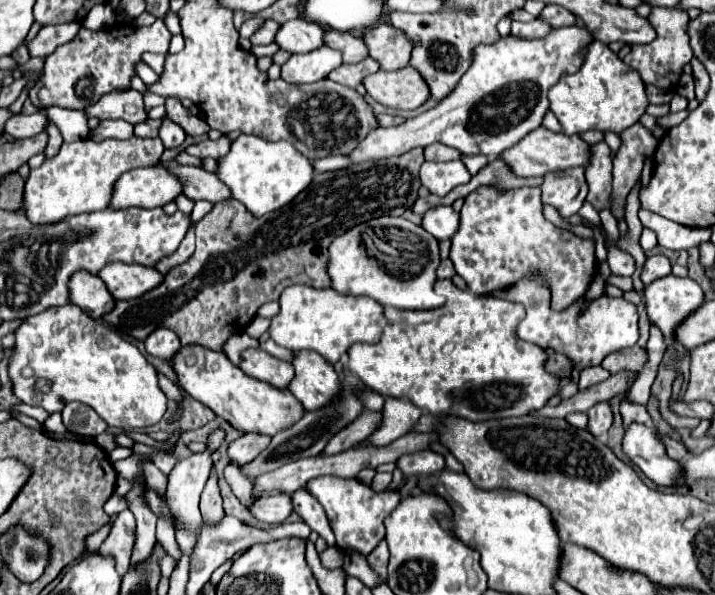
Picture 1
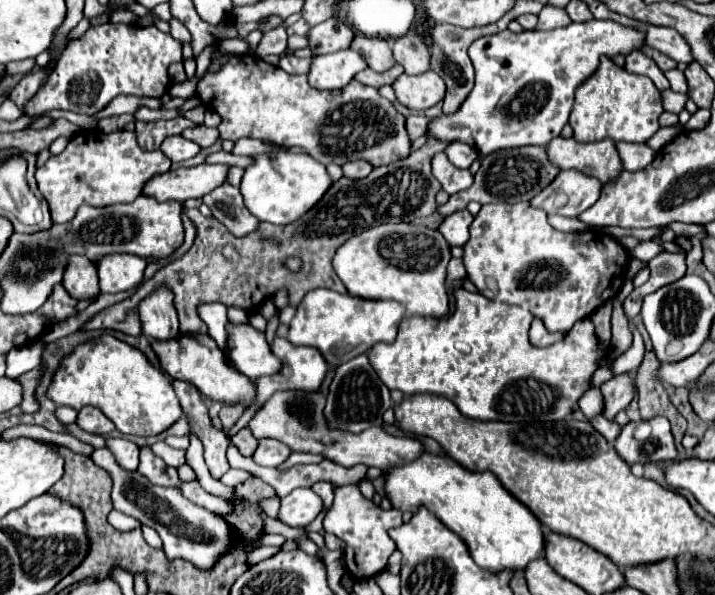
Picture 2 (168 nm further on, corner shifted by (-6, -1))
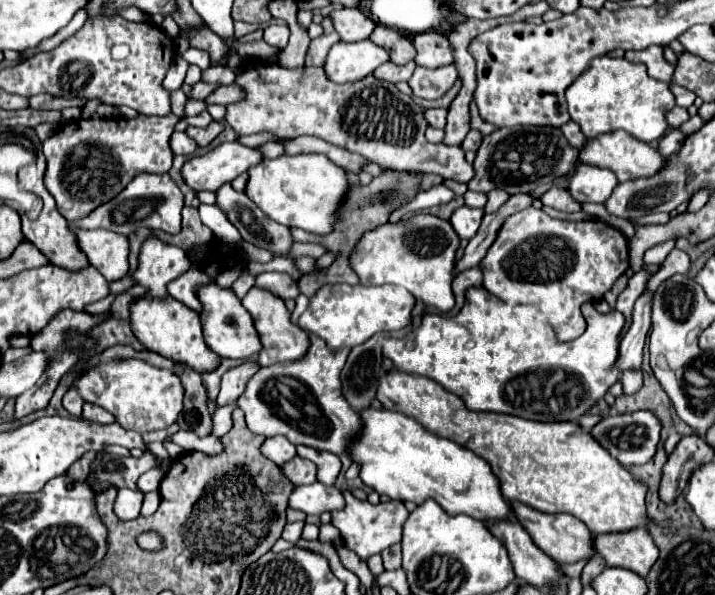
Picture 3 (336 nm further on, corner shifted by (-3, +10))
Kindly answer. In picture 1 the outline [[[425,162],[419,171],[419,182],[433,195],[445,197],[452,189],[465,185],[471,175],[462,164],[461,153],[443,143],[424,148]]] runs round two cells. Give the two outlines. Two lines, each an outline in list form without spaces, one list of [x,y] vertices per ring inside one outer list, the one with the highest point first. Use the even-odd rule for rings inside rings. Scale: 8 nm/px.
[[[432,143],[424,148],[424,158],[425,161],[451,162],[461,159],[461,153],[443,143]]]
[[[460,160],[451,162],[425,161],[419,171],[419,182],[433,195],[445,197],[452,189],[465,185],[471,175]]]

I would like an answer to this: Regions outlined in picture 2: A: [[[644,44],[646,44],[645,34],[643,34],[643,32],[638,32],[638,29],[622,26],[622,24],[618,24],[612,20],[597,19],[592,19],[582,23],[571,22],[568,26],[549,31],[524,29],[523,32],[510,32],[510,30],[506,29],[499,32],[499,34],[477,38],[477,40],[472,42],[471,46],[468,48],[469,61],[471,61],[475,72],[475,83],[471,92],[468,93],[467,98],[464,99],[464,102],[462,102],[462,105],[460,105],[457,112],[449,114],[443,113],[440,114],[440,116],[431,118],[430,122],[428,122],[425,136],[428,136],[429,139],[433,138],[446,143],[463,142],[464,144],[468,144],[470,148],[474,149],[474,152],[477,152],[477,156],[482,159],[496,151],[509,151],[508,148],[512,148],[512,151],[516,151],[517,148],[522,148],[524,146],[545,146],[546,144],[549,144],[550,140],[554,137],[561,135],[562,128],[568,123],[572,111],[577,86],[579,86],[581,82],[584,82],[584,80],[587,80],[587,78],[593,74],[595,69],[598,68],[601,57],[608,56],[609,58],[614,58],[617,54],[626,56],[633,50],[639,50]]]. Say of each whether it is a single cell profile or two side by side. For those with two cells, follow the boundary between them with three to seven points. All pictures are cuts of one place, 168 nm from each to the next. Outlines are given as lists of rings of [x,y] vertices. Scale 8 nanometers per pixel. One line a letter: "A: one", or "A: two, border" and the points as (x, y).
A: one

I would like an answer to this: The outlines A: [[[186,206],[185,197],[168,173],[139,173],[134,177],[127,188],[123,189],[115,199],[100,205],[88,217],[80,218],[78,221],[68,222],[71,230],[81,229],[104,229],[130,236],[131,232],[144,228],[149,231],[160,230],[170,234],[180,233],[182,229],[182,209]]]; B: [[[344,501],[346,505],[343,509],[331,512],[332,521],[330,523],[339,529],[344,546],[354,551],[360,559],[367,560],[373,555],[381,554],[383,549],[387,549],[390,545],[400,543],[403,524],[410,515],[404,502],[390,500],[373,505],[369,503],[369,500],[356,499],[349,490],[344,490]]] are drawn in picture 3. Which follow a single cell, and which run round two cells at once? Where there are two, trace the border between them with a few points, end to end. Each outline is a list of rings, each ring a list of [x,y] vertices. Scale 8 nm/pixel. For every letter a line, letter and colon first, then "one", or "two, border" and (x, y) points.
A: one
B: one

